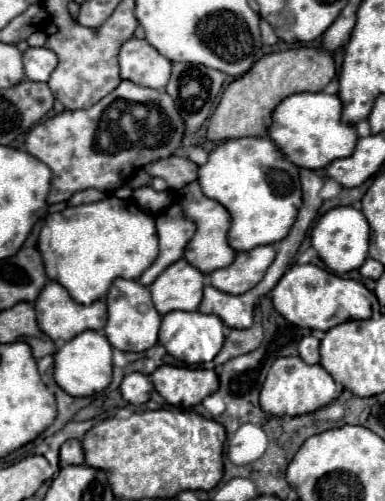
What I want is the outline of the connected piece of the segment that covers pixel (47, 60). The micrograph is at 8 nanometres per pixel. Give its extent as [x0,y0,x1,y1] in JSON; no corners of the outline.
[22,47,58,81]

